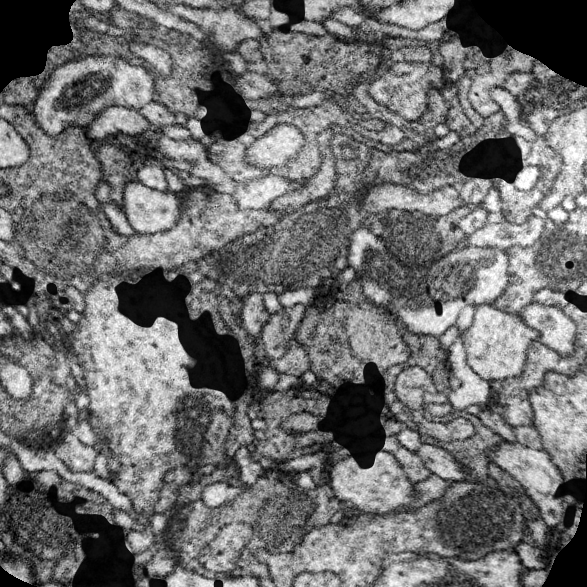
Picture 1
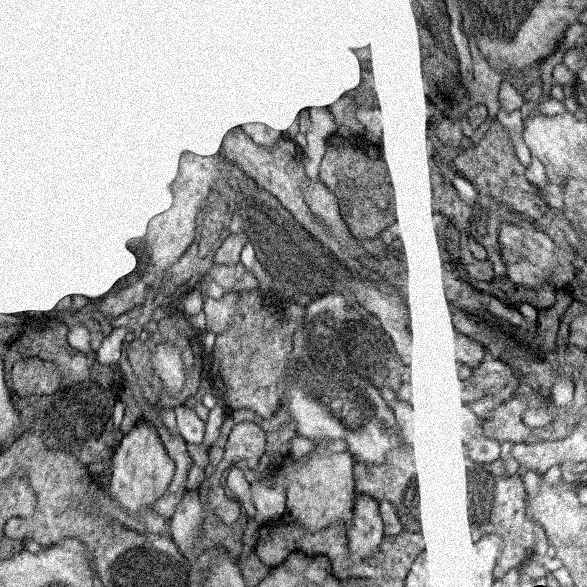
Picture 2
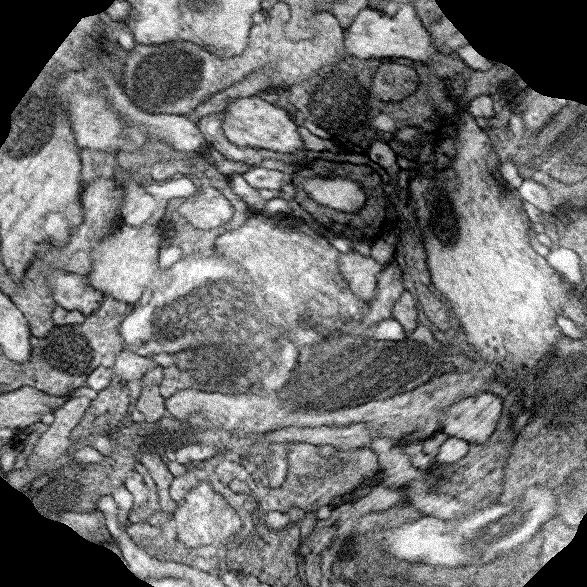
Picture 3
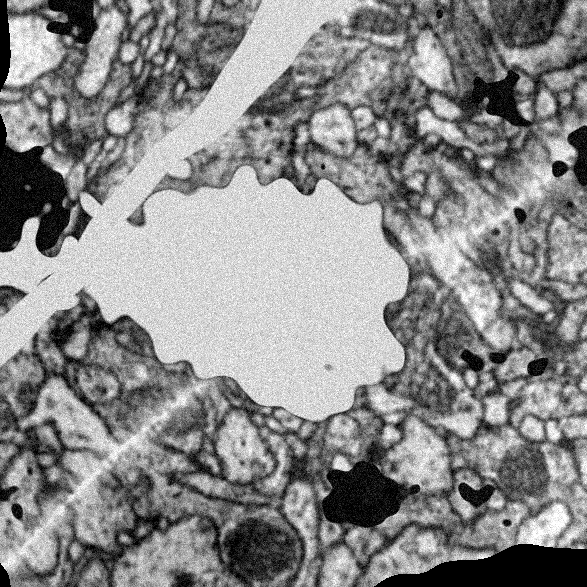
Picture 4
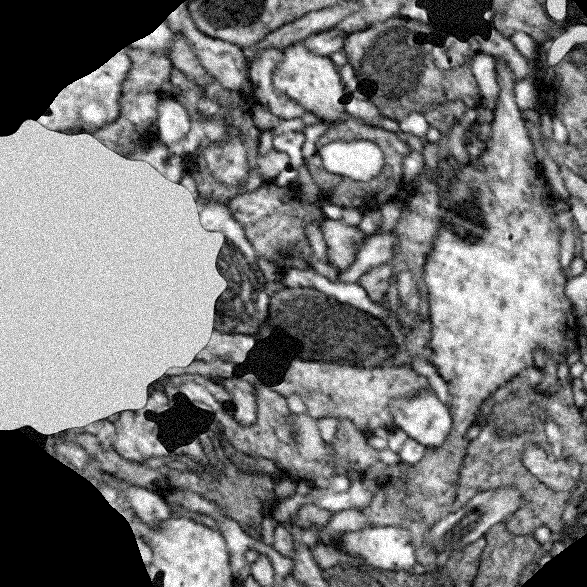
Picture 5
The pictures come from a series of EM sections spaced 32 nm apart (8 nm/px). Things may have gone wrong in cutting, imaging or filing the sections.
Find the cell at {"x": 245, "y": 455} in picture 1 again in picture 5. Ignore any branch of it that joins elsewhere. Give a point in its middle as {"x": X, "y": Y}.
{"x": 415, "y": 124}

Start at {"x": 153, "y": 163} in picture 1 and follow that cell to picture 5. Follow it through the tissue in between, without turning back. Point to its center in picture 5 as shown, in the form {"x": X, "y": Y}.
{"x": 410, "y": 451}

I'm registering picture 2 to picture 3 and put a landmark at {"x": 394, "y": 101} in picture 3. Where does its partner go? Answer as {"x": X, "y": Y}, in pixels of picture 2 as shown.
{"x": 53, "y": 366}

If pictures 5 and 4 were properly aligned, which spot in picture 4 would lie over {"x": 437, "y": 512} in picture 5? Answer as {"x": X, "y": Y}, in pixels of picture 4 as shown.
{"x": 381, "y": 55}

